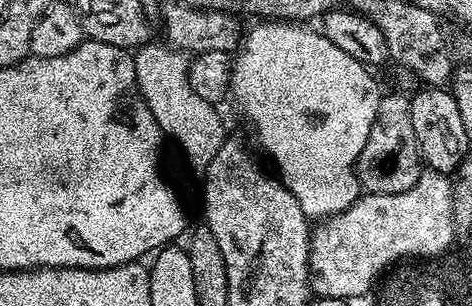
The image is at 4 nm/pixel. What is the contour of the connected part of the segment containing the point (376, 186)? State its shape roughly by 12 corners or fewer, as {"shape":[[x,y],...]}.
{"shape":[[383,93],[356,169],[368,194],[408,192],[424,163],[407,95]]}

